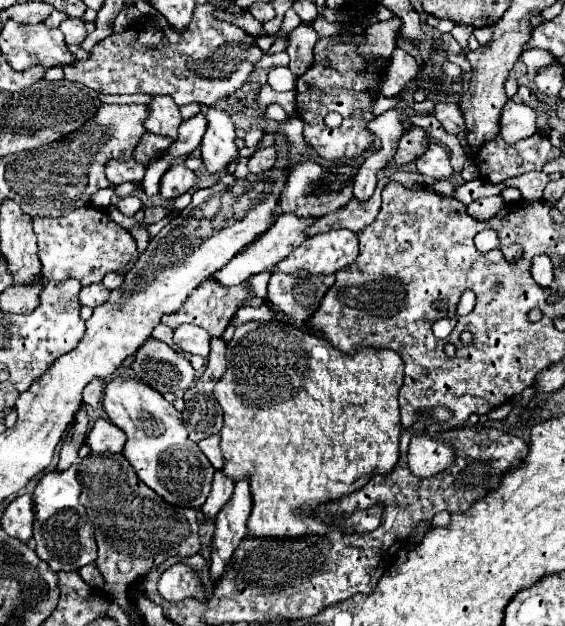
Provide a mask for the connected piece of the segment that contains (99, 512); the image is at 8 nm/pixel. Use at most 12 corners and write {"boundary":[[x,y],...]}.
{"boundary":[[123,454],[81,460],[105,590],[199,552],[199,510],[173,506]]}

